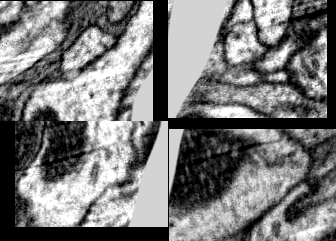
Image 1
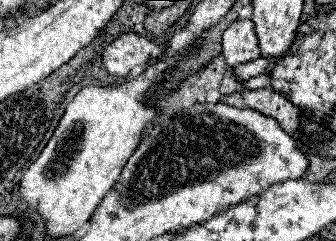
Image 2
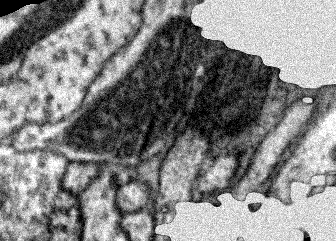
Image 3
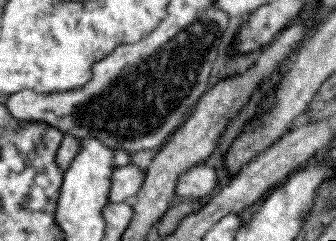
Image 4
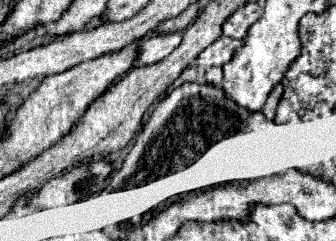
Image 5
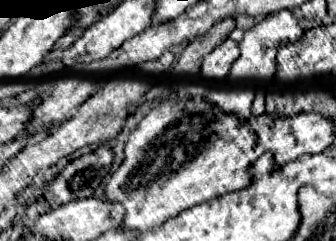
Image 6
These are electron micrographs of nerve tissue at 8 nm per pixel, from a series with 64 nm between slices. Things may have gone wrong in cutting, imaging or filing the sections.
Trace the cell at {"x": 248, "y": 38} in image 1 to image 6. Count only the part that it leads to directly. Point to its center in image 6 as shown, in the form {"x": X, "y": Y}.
{"x": 217, "y": 65}

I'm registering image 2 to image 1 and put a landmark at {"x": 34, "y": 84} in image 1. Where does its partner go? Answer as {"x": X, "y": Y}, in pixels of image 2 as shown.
{"x": 74, "y": 83}

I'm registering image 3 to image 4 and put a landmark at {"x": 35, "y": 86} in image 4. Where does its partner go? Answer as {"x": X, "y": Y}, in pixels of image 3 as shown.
{"x": 31, "y": 119}

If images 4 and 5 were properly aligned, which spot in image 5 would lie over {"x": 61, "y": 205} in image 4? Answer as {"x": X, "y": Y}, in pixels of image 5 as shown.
{"x": 294, "y": 57}

